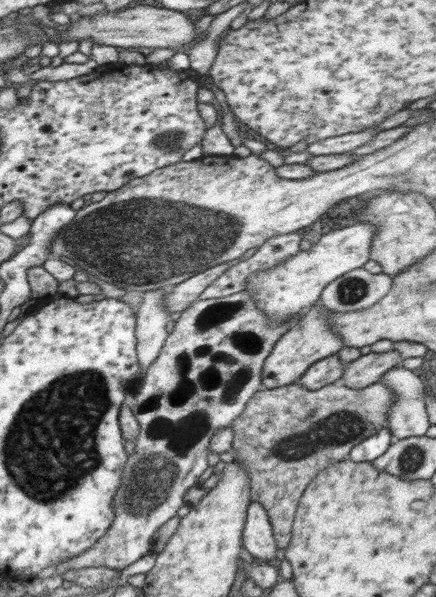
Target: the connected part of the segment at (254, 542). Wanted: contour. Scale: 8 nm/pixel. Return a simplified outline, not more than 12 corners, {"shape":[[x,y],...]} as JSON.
{"shape":[[248,505],[242,544],[255,560],[278,552],[268,513]]}

